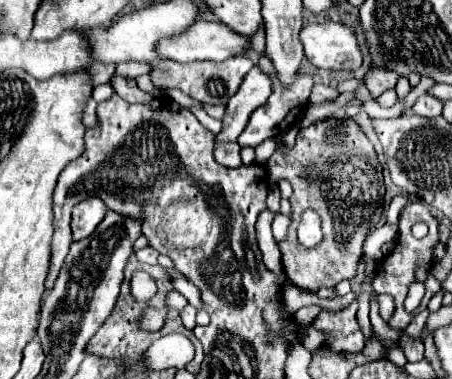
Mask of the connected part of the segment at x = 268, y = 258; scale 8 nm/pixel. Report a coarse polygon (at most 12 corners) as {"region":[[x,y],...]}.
{"region":[[274,214],[258,216],[256,240],[268,270],[284,285],[280,248],[270,230]]}

